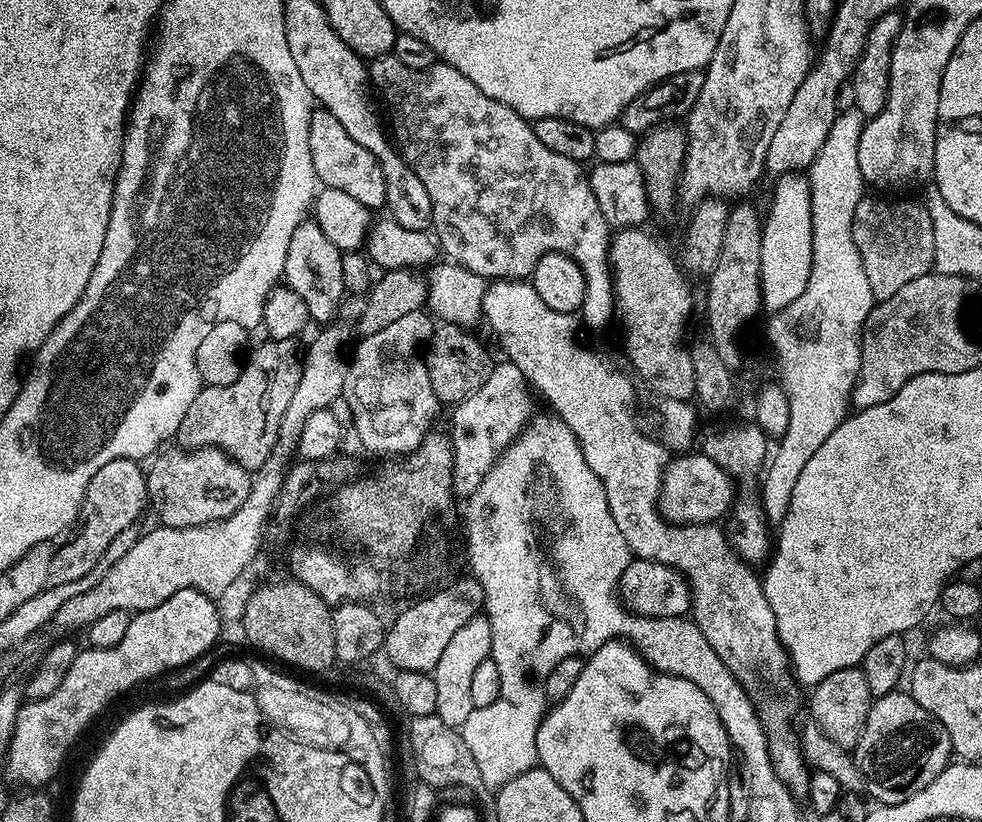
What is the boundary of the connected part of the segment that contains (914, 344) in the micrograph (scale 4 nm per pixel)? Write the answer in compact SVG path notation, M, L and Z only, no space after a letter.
M932 271L922 278L914 278L914 282L906 282L906 286L902 286L902 290L894 294L894 298L881 300L873 307L868 321L864 323L860 353L860 379L856 381L856 388L852 391L852 404L857 409L878 406L894 398L894 394L898 394L898 390L902 390L902 386L906 386L910 378L932 372Z

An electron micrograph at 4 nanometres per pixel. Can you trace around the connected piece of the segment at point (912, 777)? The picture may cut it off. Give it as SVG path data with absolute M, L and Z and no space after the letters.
M897 690L873 699L872 709L866 718L862 738L856 743L854 755L858 770L862 770L867 795L872 795L881 805L886 805L906 802L906 798L914 798L914 794L926 790L926 786L930 786L930 782L934 782L934 778L938 778L938 774L942 774L942 770L948 767L954 753L950 734L946 734L946 726L922 710L922 706L918 706L918 702L914 702L907 691Z

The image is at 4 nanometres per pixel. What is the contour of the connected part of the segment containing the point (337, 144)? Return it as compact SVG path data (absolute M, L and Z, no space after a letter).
M317 107L310 118L309 147L317 181L323 187L353 194L385 192L386 182L377 158L356 143L346 132L346 128L342 127L338 118L334 118L334 114L330 114L322 107Z

